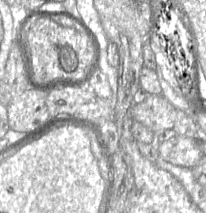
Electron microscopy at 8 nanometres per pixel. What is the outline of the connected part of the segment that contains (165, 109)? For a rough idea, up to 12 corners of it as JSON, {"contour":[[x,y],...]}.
{"contour":[[163,95],[132,105],[153,132],[173,129],[176,108]]}

